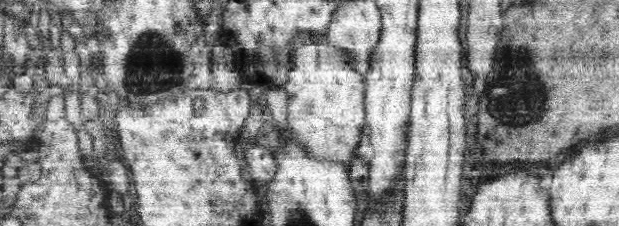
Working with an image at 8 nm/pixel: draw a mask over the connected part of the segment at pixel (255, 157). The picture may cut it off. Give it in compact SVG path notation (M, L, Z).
M258 143L248 146L245 149L245 161L250 165L249 171L256 186L268 187L270 183L274 183L280 164L275 154L267 147Z

